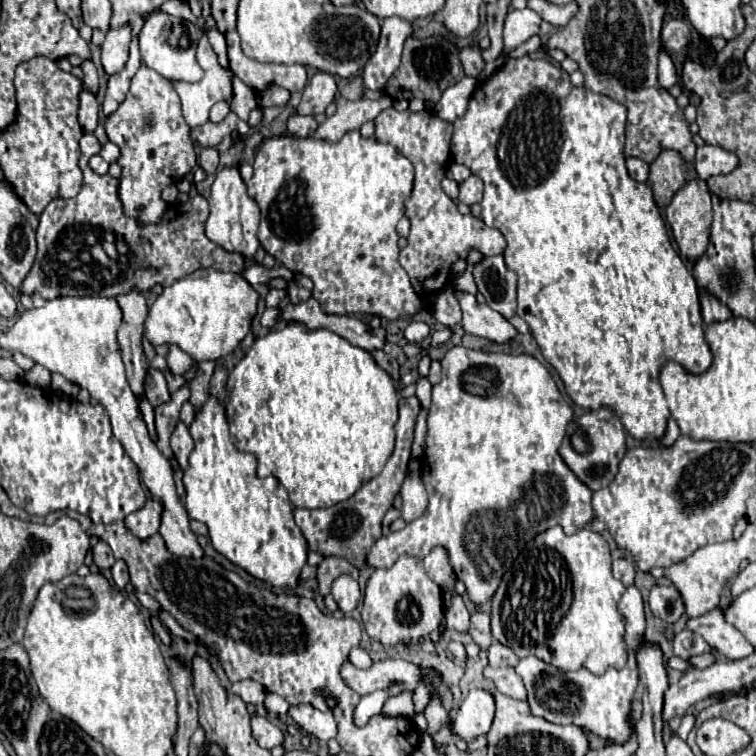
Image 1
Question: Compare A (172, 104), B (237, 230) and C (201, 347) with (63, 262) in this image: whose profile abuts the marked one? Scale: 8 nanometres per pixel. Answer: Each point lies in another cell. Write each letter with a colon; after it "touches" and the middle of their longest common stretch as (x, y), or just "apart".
A: touches (135, 216)
B: touches (215, 242)
C: touches (203, 268)

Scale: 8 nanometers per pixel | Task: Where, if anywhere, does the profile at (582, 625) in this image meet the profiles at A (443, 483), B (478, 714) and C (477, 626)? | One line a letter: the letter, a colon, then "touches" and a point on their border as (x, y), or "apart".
A: touches (531, 540)
B: apart
C: touches (490, 628)

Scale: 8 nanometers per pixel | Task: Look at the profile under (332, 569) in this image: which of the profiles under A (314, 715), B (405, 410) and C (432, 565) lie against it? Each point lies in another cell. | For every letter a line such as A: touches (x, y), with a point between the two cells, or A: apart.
A: apart
B: touches (344, 558)
C: apart

